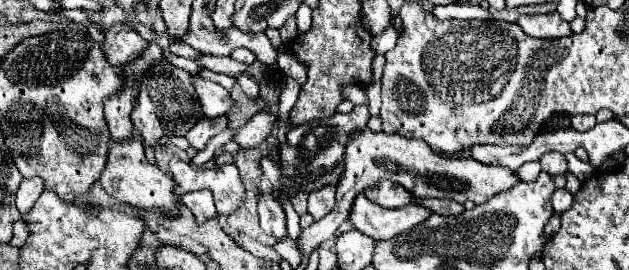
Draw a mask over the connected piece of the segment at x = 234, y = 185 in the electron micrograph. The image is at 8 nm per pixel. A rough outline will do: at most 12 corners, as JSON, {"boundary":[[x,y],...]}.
{"boundary":[[171,159],[175,195],[209,189],[219,215],[245,193],[233,163],[197,169]]}

